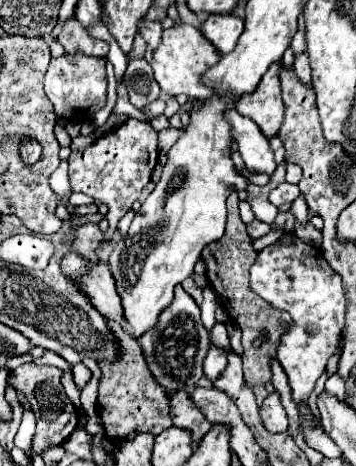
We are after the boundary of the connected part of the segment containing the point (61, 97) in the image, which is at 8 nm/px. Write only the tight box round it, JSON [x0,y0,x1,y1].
[45,52,107,120]

